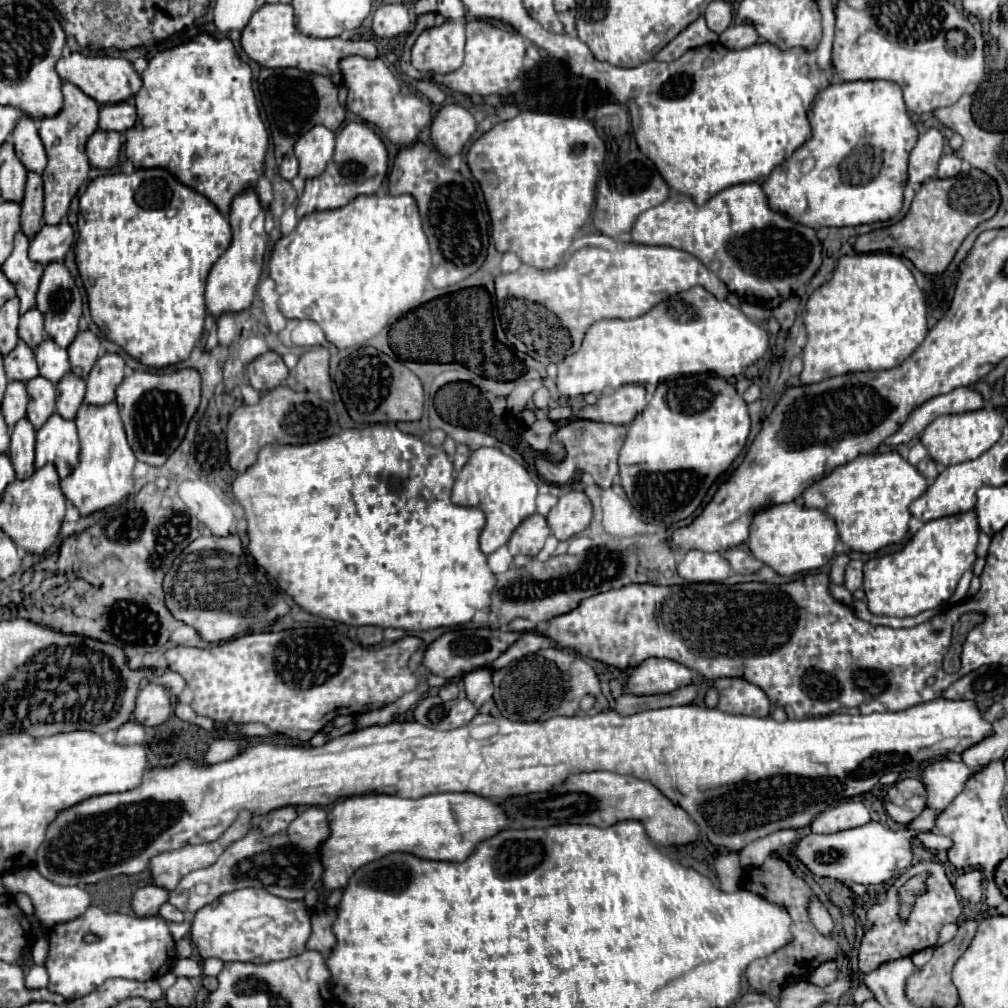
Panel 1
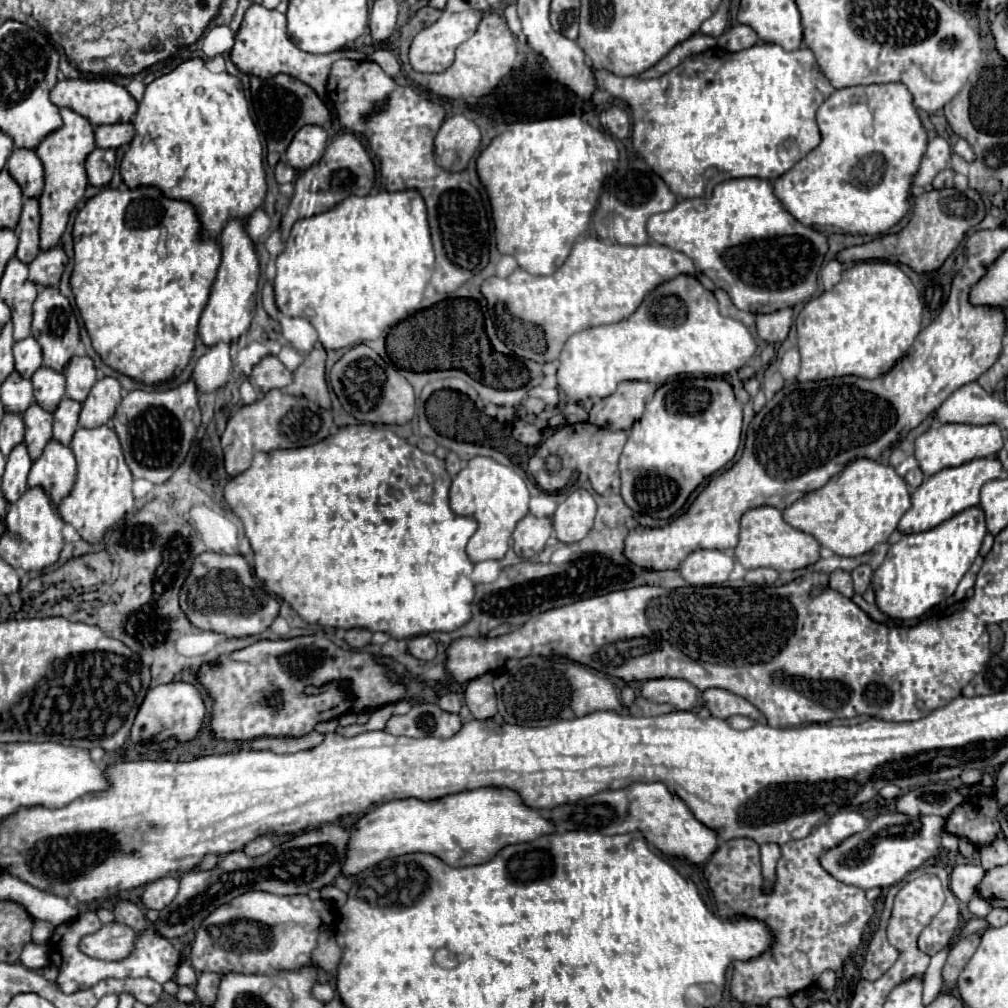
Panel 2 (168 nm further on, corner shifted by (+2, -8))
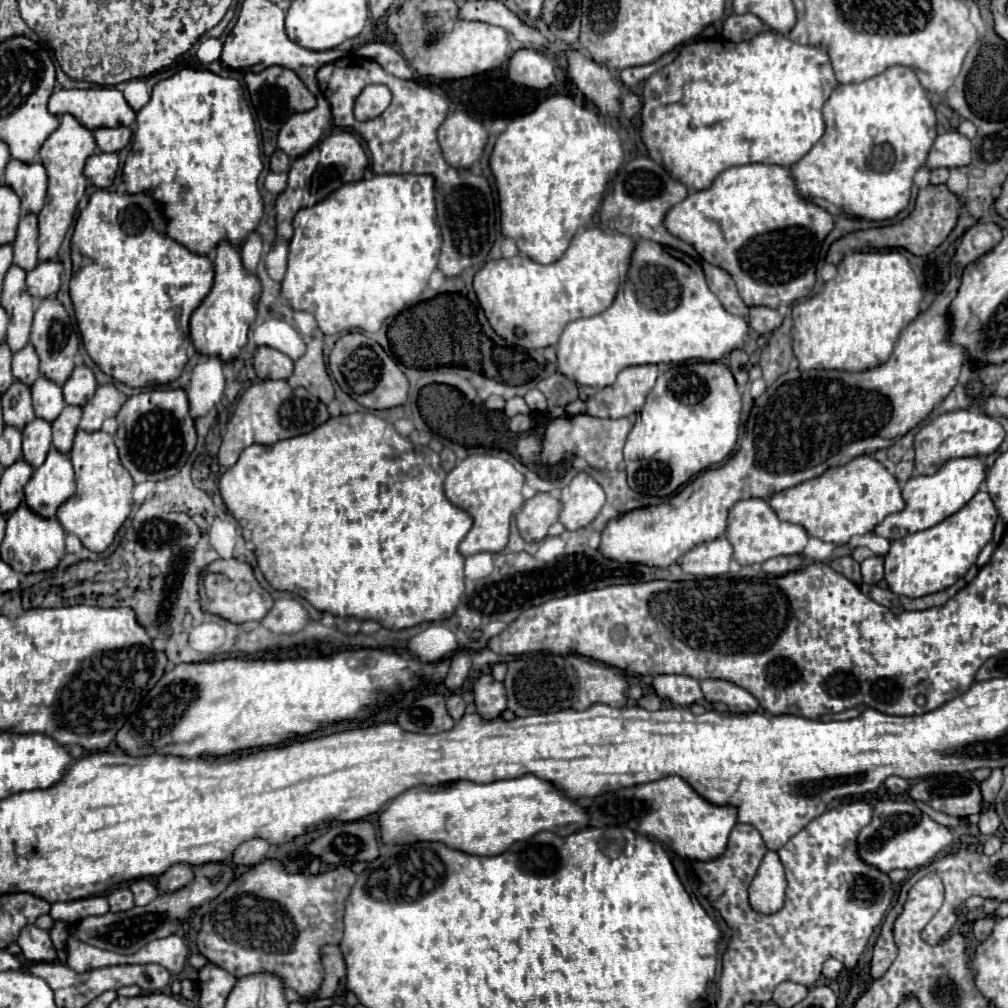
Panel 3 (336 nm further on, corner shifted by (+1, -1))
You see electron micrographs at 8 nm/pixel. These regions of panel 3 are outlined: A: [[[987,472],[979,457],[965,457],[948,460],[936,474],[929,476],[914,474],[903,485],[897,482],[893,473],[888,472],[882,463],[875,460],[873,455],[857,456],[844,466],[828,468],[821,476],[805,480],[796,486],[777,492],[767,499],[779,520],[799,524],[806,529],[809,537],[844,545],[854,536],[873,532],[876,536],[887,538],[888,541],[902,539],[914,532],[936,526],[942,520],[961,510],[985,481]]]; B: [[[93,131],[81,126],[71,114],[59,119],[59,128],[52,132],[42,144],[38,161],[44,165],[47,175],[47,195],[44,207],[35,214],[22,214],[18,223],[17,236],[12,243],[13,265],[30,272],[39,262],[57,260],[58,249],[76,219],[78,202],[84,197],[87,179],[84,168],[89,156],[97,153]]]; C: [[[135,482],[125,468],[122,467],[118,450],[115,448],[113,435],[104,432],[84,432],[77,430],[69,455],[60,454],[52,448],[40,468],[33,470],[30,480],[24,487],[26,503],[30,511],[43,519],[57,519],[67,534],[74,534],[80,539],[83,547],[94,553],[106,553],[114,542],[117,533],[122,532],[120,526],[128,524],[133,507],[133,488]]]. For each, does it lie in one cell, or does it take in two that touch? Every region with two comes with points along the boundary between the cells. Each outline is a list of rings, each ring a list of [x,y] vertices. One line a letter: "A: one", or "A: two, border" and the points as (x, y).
A: two, border (901, 485), (900, 494), (904, 506), (897, 512), (888, 514), (873, 531)
B: two, border (37, 215), (36, 255), (39, 261)
C: two, border (69, 455), (70, 465), (74, 473), (75, 488), (57, 508), (55, 518)

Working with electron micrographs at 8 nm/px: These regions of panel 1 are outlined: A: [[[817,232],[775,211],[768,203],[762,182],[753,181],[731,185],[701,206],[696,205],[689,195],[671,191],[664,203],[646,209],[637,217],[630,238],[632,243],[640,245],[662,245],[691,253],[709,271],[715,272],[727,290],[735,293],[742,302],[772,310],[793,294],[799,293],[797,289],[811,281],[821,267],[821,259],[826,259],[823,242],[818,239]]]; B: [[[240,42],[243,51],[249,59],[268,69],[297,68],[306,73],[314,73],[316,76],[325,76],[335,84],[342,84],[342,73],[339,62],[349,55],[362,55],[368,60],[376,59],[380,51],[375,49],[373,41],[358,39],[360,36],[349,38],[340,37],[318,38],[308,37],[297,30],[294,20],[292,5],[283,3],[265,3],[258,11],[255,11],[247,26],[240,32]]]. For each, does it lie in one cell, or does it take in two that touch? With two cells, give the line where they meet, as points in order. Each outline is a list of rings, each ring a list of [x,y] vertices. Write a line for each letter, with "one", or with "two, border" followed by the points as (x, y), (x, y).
A: one
B: one

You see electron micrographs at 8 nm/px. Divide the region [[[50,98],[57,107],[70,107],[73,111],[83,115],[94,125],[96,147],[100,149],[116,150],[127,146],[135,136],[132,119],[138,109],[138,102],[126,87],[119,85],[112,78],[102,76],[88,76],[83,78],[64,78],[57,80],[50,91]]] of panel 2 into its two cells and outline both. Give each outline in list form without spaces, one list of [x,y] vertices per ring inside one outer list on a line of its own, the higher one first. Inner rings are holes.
[[[88,76],[79,79],[61,77],[51,89],[50,98],[57,107],[70,107],[79,115],[83,115],[94,127],[101,124],[132,122],[138,109],[138,102],[126,87],[119,85],[112,78],[102,76]]]
[[[132,122],[115,124],[101,124],[94,127],[94,137],[96,147],[100,149],[116,150],[122,146],[127,146],[135,136],[135,129]]]

